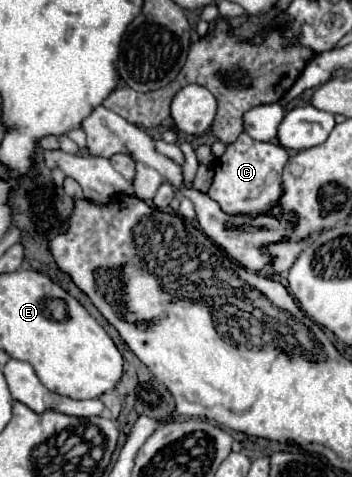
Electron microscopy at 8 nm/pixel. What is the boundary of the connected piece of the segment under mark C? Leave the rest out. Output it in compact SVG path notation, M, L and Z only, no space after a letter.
M241 133L225 153L213 165L213 183L209 187L209 197L219 203L219 207L229 215L271 215L281 219L281 197L285 193L281 173L289 159L289 151L279 143L255 141L247 133Z

